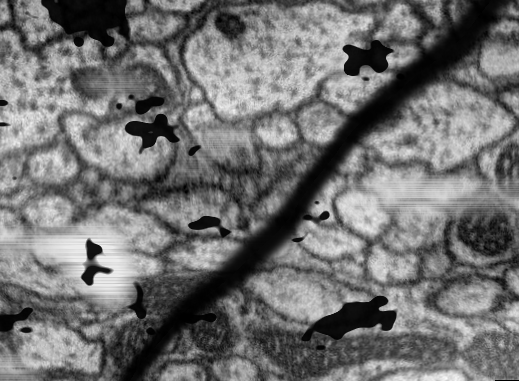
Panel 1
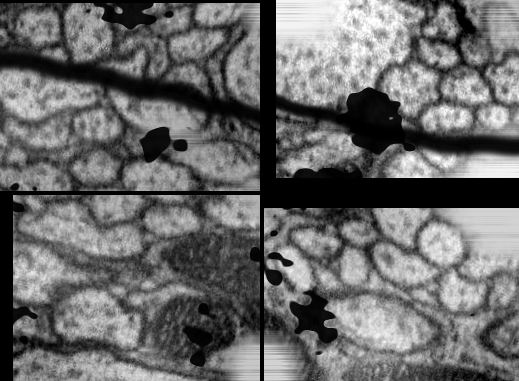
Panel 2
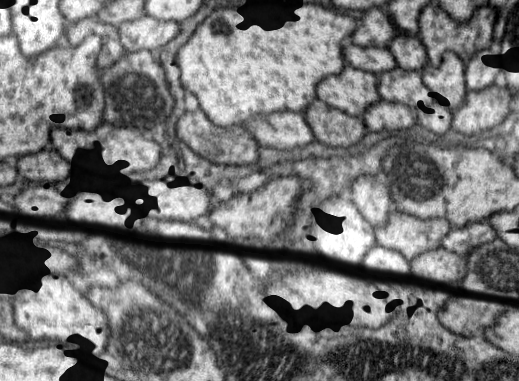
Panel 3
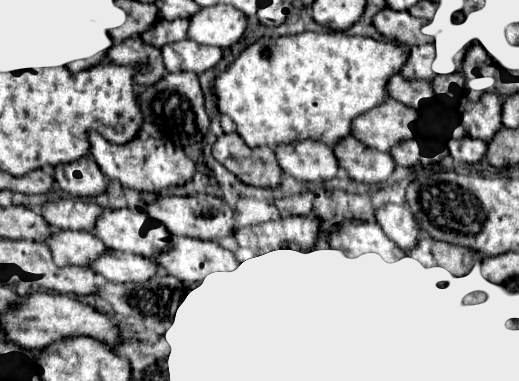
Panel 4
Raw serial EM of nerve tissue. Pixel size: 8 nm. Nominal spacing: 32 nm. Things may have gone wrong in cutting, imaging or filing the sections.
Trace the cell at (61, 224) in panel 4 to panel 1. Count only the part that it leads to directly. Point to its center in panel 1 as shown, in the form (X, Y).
(52, 213)

